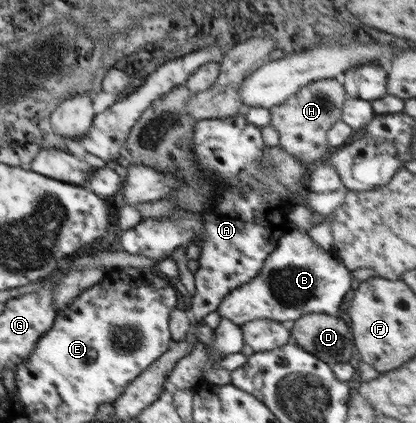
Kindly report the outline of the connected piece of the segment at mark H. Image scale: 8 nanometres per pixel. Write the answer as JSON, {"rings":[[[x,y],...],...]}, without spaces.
{"rings":[[[321,78],[309,82],[285,102],[272,106],[270,124],[279,134],[279,148],[285,149],[300,162],[315,164],[321,161],[321,158],[325,158],[331,152],[326,140],[327,132],[342,120],[343,104],[348,97],[341,79]]]}

